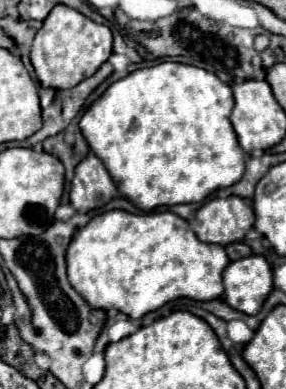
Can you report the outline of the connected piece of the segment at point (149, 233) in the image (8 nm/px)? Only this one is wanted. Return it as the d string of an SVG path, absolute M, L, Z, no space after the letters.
M113 209L95 215L85 227L81 227L71 239L67 253L67 279L73 289L89 303L93 309L117 309L131 319L141 319L143 315L163 307L165 303L187 297L195 301L211 301L223 295L221 273L229 265L229 257L221 245L201 243L185 219L171 211L133 215L123 209Z

